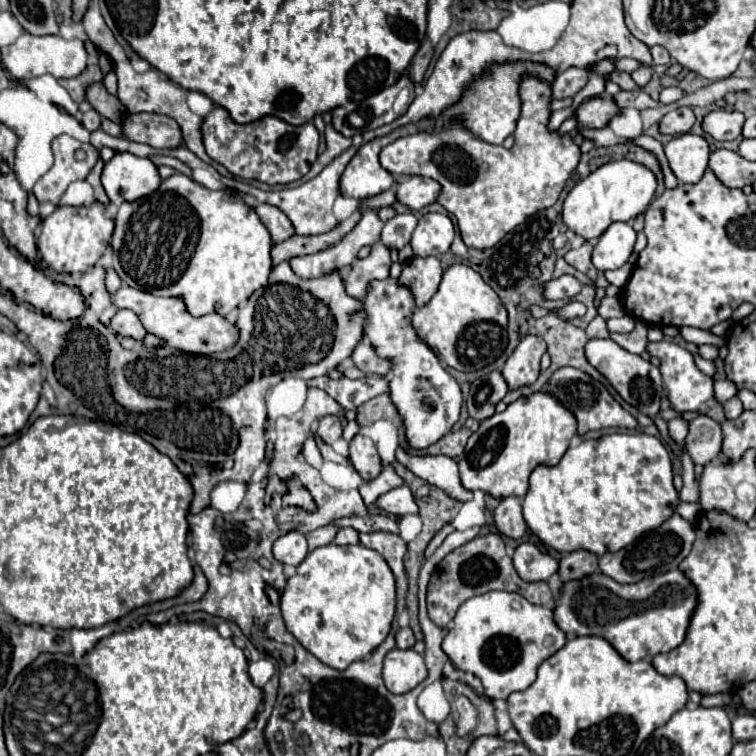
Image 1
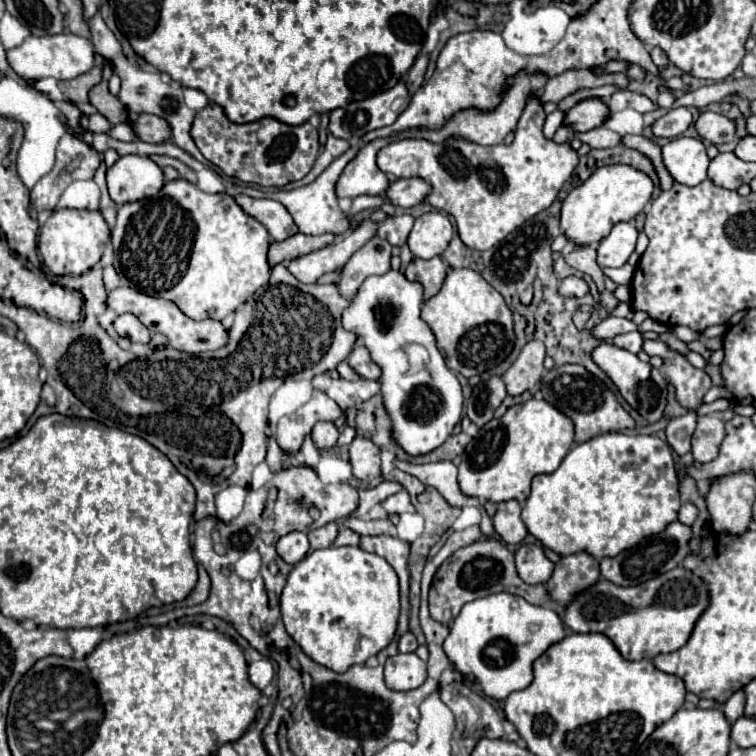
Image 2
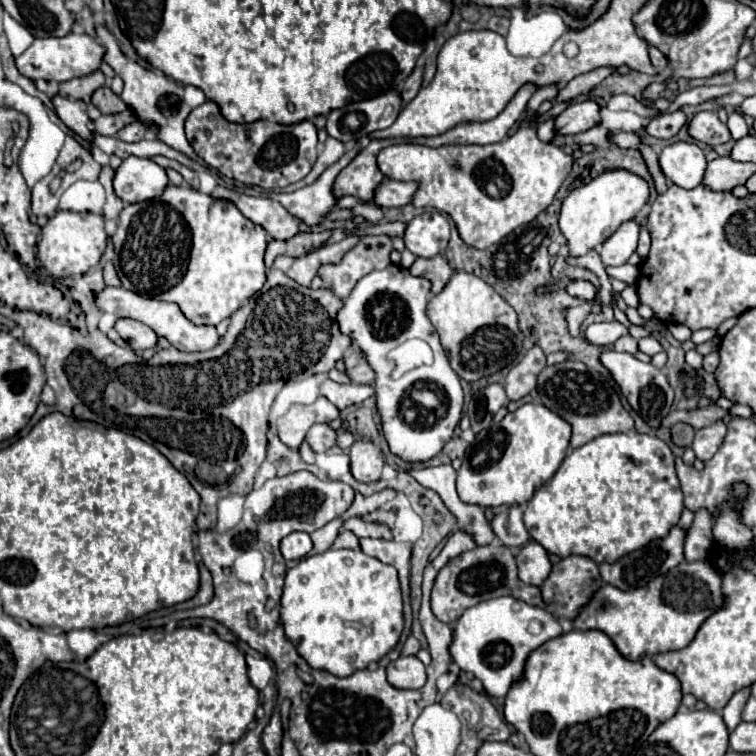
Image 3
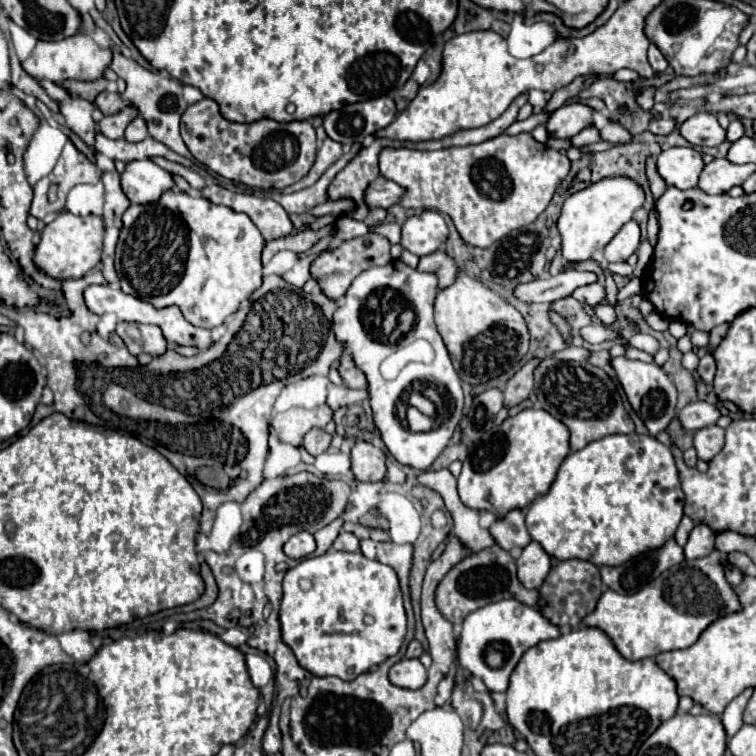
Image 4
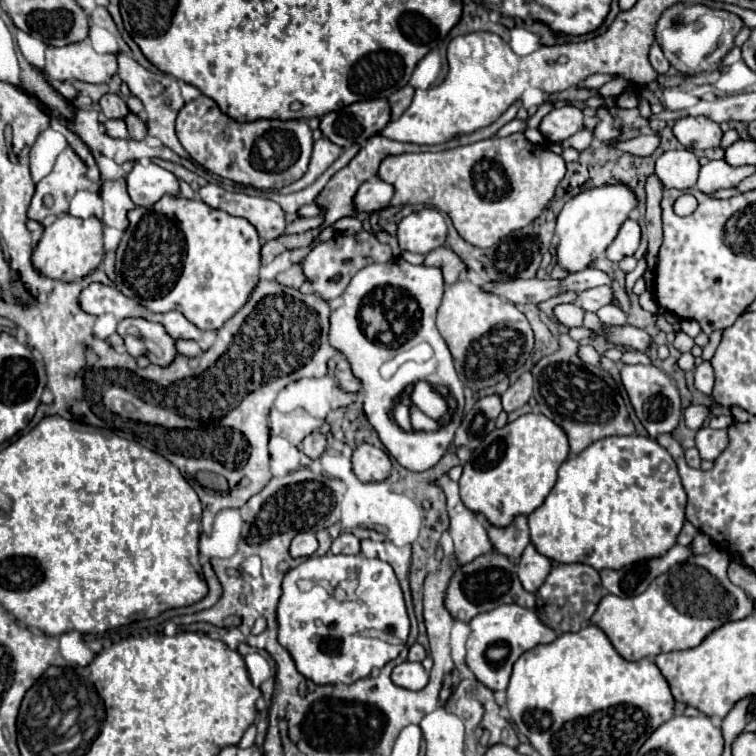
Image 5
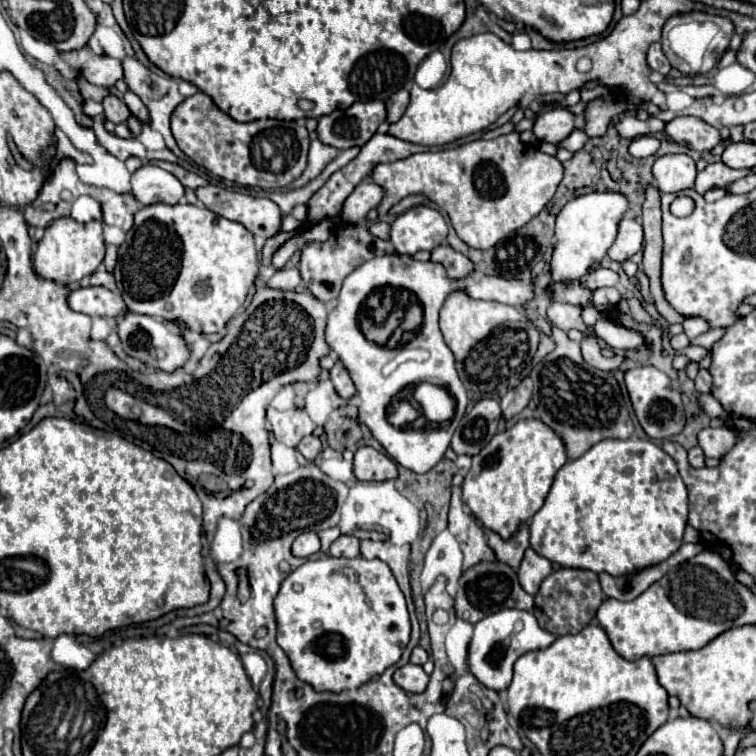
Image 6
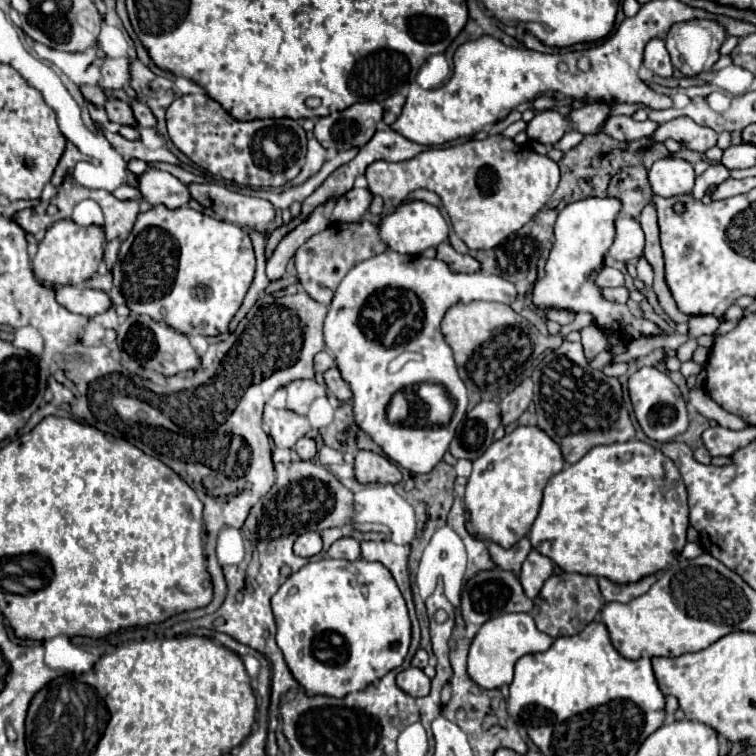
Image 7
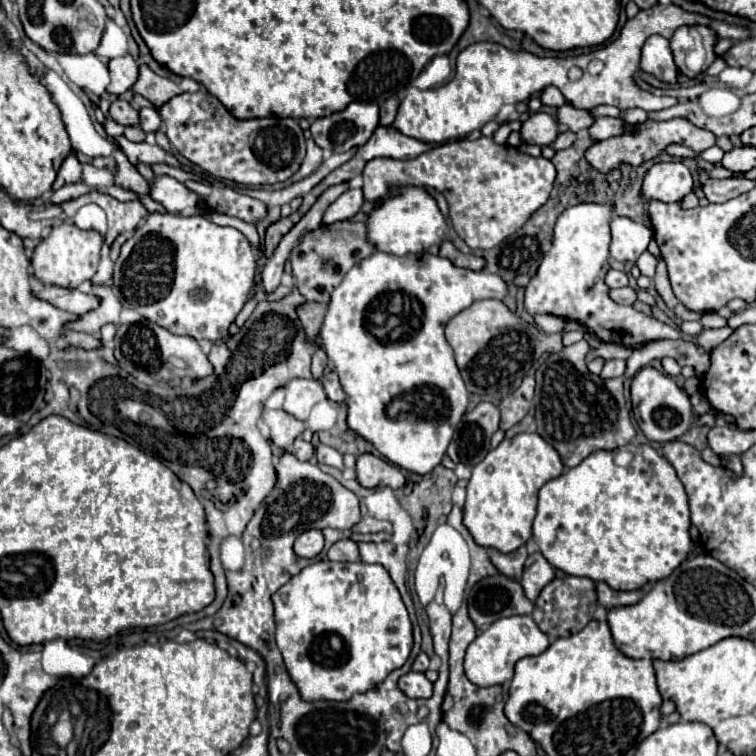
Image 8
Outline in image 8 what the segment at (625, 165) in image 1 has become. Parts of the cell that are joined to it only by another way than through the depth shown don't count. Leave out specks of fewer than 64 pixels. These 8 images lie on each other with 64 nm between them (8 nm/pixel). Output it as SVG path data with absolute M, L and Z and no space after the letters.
M582 202L566 208L554 226L554 240L550 252L544 256L536 276L526 286L524 306L530 314L552 314L568 320L582 320L602 342L616 342L636 348L650 340L680 338L682 334L668 324L646 316L632 306L622 306L610 300L604 274L608 272L610 246L610 204Z

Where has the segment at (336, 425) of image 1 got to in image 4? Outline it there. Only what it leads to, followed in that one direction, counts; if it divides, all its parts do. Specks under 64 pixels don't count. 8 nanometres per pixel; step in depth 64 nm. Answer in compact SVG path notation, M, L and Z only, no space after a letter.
M312 428L304 436L304 446L312 456L318 456L318 454L326 452L330 448L330 442L332 442L332 436L322 428Z

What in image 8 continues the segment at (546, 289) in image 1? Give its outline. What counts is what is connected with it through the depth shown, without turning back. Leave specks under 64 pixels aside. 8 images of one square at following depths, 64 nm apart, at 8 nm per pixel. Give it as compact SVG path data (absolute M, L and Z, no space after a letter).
M616 288L616 290L610 290L610 298L618 304L632 304L636 300L636 292L632 288Z

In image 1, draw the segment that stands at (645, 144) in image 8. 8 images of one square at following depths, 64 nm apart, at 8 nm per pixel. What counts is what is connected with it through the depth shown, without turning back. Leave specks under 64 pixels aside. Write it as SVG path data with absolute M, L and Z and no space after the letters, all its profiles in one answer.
M714 110L710 112L704 122L702 128L704 132L708 132L714 140L736 140L742 134L742 124L744 124L746 116L738 110Z

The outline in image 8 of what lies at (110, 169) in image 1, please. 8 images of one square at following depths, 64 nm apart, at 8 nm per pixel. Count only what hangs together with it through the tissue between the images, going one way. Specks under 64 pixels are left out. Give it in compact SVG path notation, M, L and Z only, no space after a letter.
M166 174L156 176L150 182L150 198L174 214L194 210L198 204L198 196L194 192L190 192L182 182L176 182L176 178L170 178Z

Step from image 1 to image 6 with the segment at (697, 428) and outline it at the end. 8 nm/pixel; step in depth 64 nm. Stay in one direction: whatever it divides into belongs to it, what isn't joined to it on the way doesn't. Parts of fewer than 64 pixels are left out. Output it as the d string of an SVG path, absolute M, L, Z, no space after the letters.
M704 428L698 432L698 446L706 458L722 458L734 444L736 432L732 428Z

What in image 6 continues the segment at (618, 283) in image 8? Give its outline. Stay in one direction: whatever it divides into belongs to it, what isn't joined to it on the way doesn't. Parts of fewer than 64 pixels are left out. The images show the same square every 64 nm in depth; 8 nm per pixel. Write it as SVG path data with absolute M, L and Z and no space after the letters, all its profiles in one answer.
M596 268L582 276L582 286L588 290L596 290L600 286L618 286L618 274L606 268Z

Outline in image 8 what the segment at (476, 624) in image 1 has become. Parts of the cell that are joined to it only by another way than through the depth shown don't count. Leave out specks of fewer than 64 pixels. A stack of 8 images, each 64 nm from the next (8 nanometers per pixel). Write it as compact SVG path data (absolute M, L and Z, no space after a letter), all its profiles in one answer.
M508 616L500 618L490 628L480 632L474 642L466 650L464 670L472 684L480 688L504 684L506 680L512 680L514 676L514 664L524 656L538 656L550 646L550 640L544 632L538 630L534 620L530 616Z

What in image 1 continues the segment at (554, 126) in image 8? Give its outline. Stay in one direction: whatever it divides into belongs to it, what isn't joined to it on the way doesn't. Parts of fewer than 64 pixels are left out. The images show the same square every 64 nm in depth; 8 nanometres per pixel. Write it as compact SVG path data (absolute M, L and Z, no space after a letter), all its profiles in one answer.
M590 98L584 100L578 108L576 108L576 116L578 116L578 126L580 128L604 128L616 114L618 114L618 104L612 98Z

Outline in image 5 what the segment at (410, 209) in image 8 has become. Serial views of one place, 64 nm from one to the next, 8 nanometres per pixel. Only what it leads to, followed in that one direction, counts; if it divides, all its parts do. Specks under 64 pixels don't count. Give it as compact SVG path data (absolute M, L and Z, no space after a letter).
M422 208L420 212L412 212L412 214L408 214L406 218L400 220L396 238L400 242L400 250L408 250L408 252L416 252L416 254L428 254L430 250L440 248L446 242L444 216L436 208Z

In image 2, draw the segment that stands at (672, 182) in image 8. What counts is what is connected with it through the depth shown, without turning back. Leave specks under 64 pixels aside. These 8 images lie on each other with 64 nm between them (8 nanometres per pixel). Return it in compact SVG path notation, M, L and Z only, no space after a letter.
M674 138L662 148L664 164L672 178L686 186L696 186L706 180L710 158L700 138Z

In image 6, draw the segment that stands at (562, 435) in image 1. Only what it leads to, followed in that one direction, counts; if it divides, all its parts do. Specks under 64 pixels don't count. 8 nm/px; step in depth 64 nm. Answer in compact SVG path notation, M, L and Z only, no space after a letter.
M536 418L520 420L512 428L494 434L486 448L472 456L472 468L462 482L462 500L484 528L508 540L520 524L528 522L542 508L554 476L566 460L564 442L550 426Z

